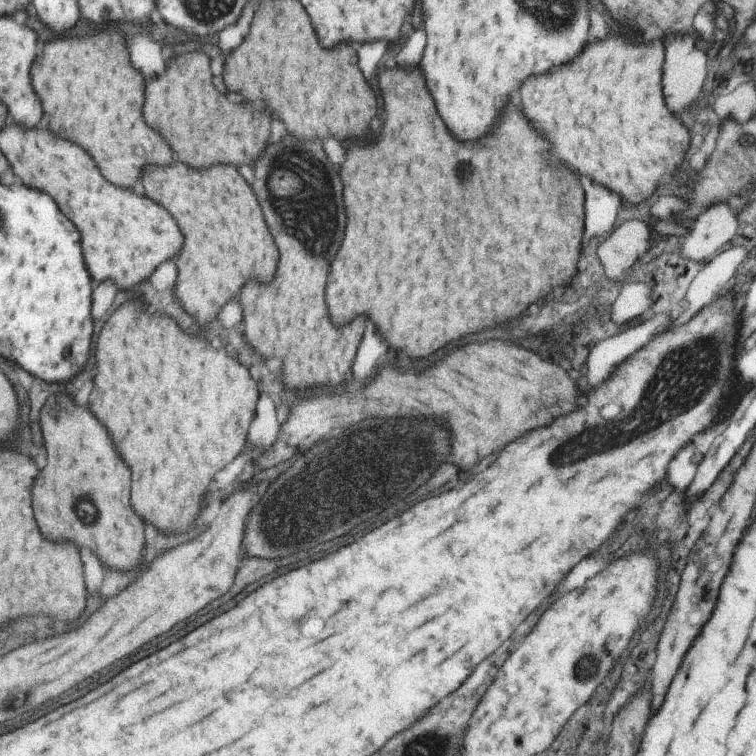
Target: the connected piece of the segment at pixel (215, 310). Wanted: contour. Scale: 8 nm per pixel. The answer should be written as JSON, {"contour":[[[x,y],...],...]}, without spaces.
{"contour":[[[174,164],[168,168],[154,168],[146,174],[144,180],[144,194],[152,202],[166,206],[174,218],[178,218],[178,226],[182,226],[182,234],[186,234],[186,250],[182,250],[182,258],[176,260],[178,266],[178,282],[176,282],[176,296],[182,302],[184,312],[188,312],[200,326],[208,324],[210,320],[217,322],[221,308],[230,300],[238,296],[240,288],[248,280],[266,282],[274,280],[276,262],[278,262],[278,248],[268,232],[264,222],[260,204],[256,202],[254,192],[246,184],[246,180],[230,166],[214,166],[208,170],[192,170],[184,164]]]}

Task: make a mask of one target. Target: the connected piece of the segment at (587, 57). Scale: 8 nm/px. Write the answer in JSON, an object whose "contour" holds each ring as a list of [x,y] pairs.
{"contour":[[[606,38],[604,42],[598,42],[598,44],[590,44],[590,50],[586,50],[586,54],[582,54],[582,58],[578,58],[578,62],[570,61],[566,65],[562,65],[552,71],[549,71],[545,75],[539,75],[536,78],[530,78],[530,82],[526,82],[526,86],[522,86],[522,106],[524,106],[524,114],[526,118],[530,118],[530,124],[546,136],[546,140],[550,138],[550,156],[552,160],[556,162],[562,162],[566,160],[566,164],[578,172],[578,174],[584,174],[590,181],[604,188],[608,188],[610,192],[618,194],[624,202],[628,204],[638,205],[642,200],[650,198],[656,188],[662,184],[662,178],[664,176],[672,176],[678,166],[682,164],[684,156],[686,156],[686,150],[690,146],[690,136],[688,136],[688,130],[682,126],[680,118],[674,118],[666,104],[664,104],[664,98],[662,98],[662,62],[664,62],[664,48],[660,42],[656,44],[626,44],[622,38]]]}

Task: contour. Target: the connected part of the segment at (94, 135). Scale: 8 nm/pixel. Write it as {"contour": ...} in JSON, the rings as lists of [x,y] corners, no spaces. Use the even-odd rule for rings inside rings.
{"contour":[[[104,28],[104,32],[90,38],[92,40],[88,42],[68,38],[48,44],[44,58],[34,62],[32,84],[38,94],[42,94],[44,108],[46,112],[50,110],[52,116],[50,128],[60,138],[72,140],[84,150],[90,150],[108,182],[136,182],[144,166],[168,166],[174,160],[172,150],[158,132],[140,120],[144,80],[130,64],[130,54],[122,34],[114,28]],[[112,154],[118,156],[118,160],[112,160]]]}

